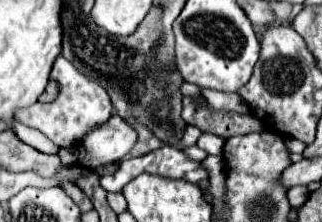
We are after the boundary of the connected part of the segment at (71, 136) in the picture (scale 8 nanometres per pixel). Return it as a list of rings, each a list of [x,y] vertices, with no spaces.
[[[57,56],[53,70],[51,70],[51,78],[57,80],[61,86],[59,96],[49,104],[37,102],[35,108],[29,106],[29,108],[17,110],[19,122],[43,132],[55,146],[61,148],[61,146],[77,144],[85,136],[87,130],[93,130],[95,126],[109,120],[113,112],[113,104],[109,100],[107,90],[101,84],[95,84],[93,80],[89,80],[85,74],[81,74],[69,60],[65,60],[63,56]]]

